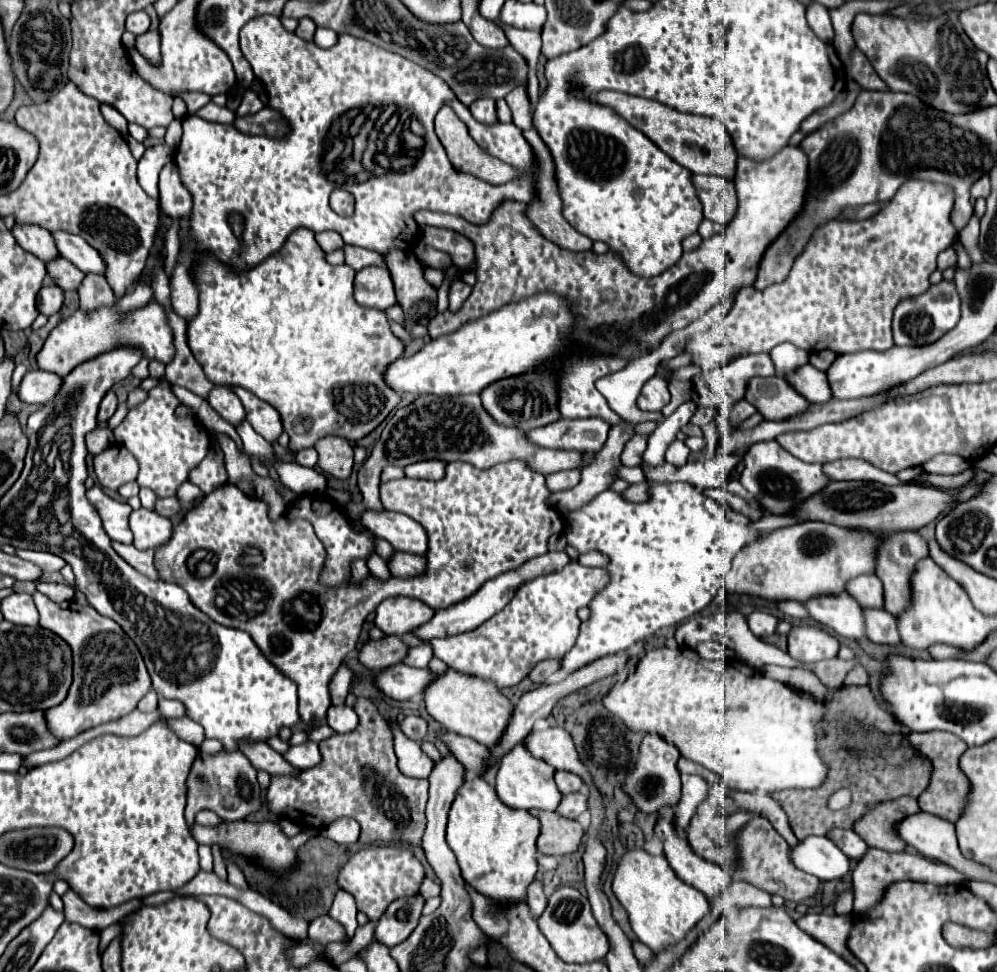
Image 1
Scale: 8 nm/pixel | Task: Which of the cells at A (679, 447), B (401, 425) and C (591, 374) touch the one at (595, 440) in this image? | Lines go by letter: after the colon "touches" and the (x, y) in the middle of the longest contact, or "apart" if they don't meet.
A: apart
B: touches (551, 448)
C: touches (587, 418)

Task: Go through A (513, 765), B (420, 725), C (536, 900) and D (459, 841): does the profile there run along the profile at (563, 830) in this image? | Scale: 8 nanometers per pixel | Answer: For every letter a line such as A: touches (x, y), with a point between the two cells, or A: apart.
A: touches (542, 809)
B: apart
C: apart
D: touches (539, 829)

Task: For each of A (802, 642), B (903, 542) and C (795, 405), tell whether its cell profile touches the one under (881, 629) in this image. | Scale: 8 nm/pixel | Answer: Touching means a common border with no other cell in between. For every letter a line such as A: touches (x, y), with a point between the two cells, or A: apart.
A: apart
B: touches (889, 612)
C: apart

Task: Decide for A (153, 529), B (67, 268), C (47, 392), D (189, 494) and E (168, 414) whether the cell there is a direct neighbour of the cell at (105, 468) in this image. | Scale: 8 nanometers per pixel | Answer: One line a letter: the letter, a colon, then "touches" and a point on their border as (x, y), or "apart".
A: apart
B: apart
C: apart
D: apart
E: touches (133, 455)

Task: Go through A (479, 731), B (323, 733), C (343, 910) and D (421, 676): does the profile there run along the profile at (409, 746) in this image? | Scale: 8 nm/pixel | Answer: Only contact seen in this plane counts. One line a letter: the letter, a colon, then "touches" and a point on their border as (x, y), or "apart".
A: apart
B: apart
C: apart
D: apart

